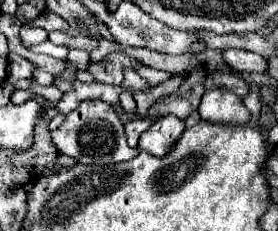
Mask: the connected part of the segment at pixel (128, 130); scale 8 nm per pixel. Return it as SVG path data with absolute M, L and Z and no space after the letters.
M137 118L137 120L133 120L133 122L127 122L125 124L125 136L127 136L127 144L131 146L131 148L137 148L137 140L139 140L139 136L153 124L155 120L141 120L141 118Z

